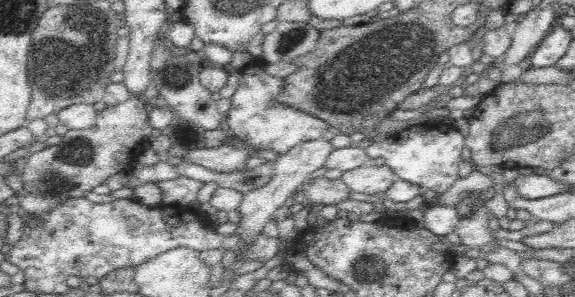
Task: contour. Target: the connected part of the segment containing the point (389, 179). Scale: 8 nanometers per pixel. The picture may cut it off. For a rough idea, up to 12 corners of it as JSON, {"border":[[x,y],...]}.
{"border":[[387,165],[348,170],[340,179],[351,192],[383,197],[397,178]]}

